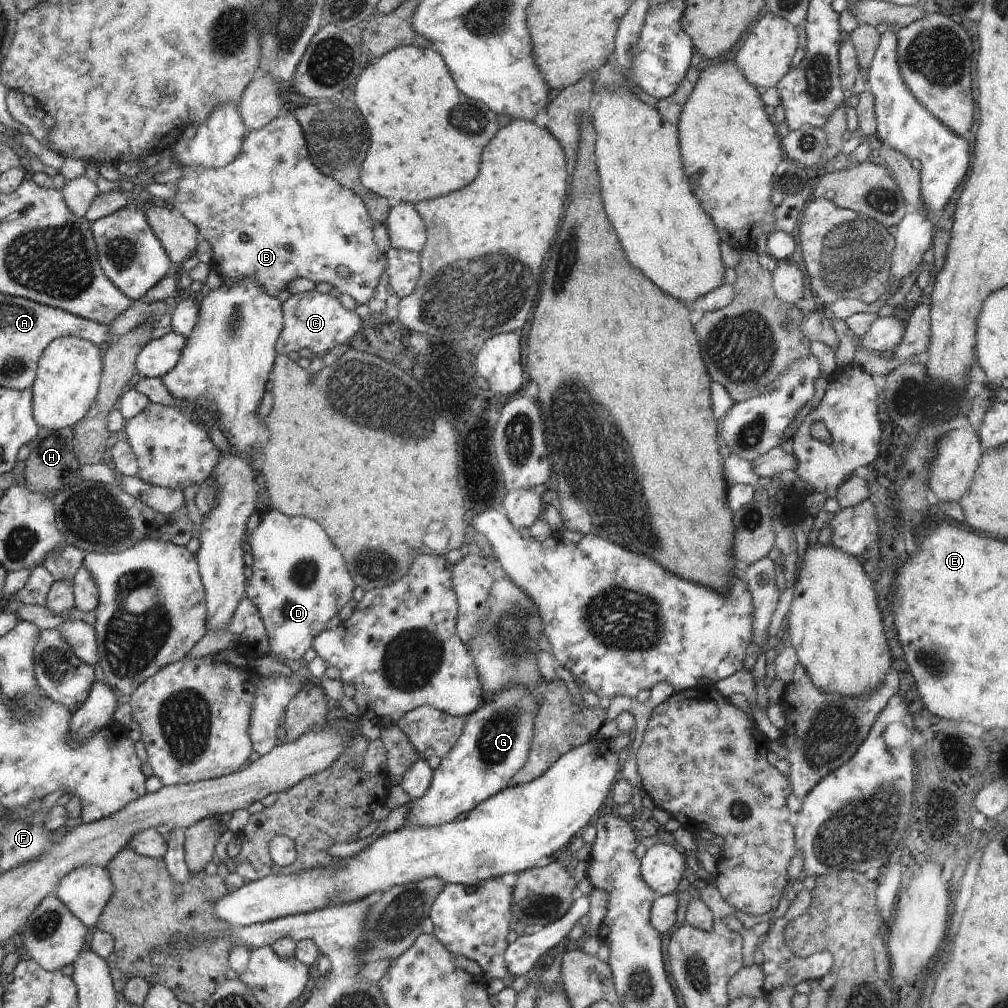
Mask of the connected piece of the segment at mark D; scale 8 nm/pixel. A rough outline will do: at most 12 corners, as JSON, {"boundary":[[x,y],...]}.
{"boundary":[[259,512],[246,597],[274,658],[303,661],[353,598],[308,518]]}

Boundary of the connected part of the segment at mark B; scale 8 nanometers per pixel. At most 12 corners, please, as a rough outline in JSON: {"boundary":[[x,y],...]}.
{"boundary":[[294,115],[169,200],[222,282],[369,304],[387,266],[364,202]]}

